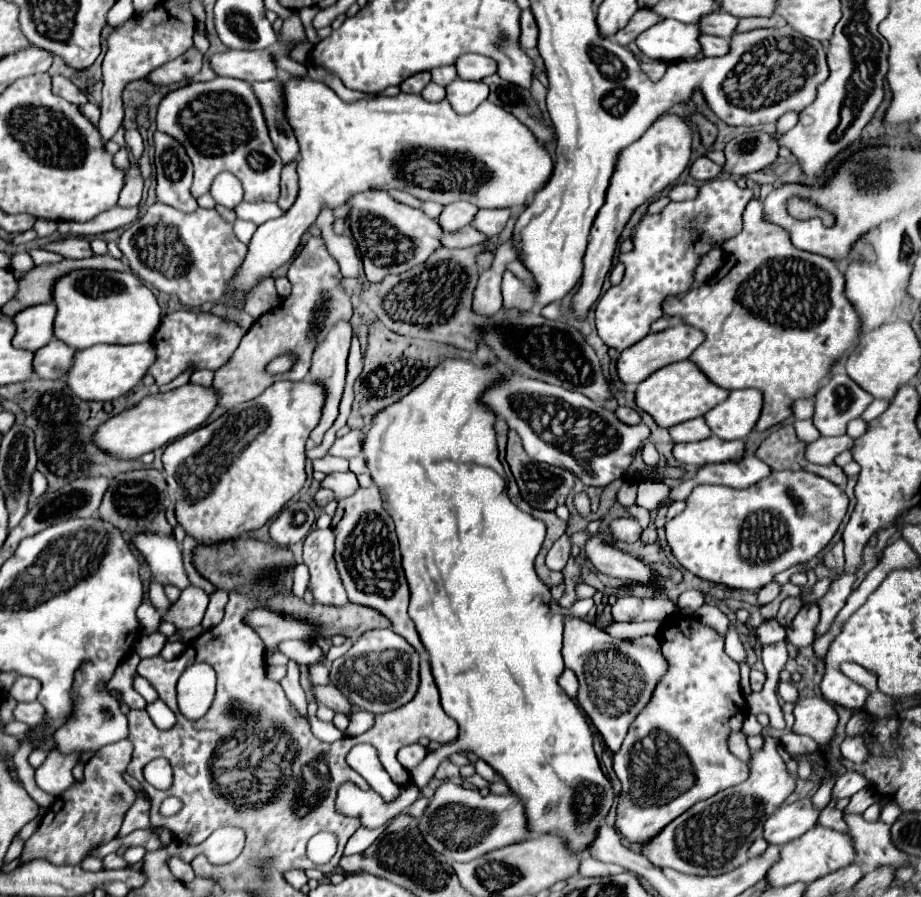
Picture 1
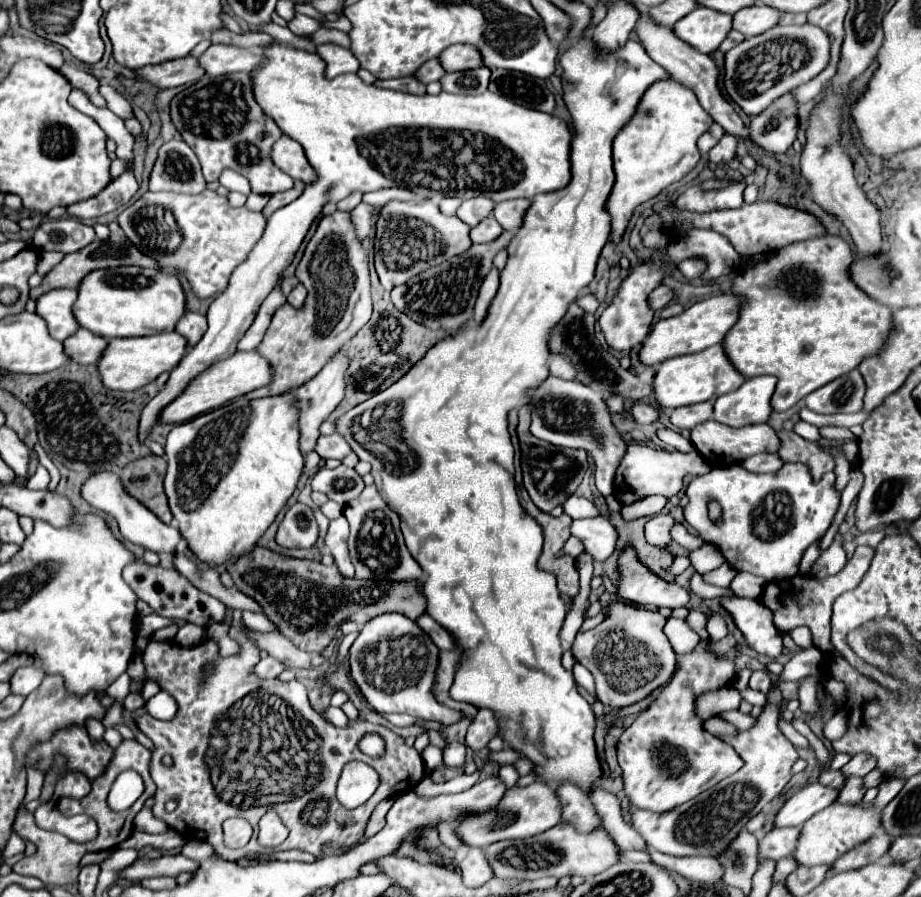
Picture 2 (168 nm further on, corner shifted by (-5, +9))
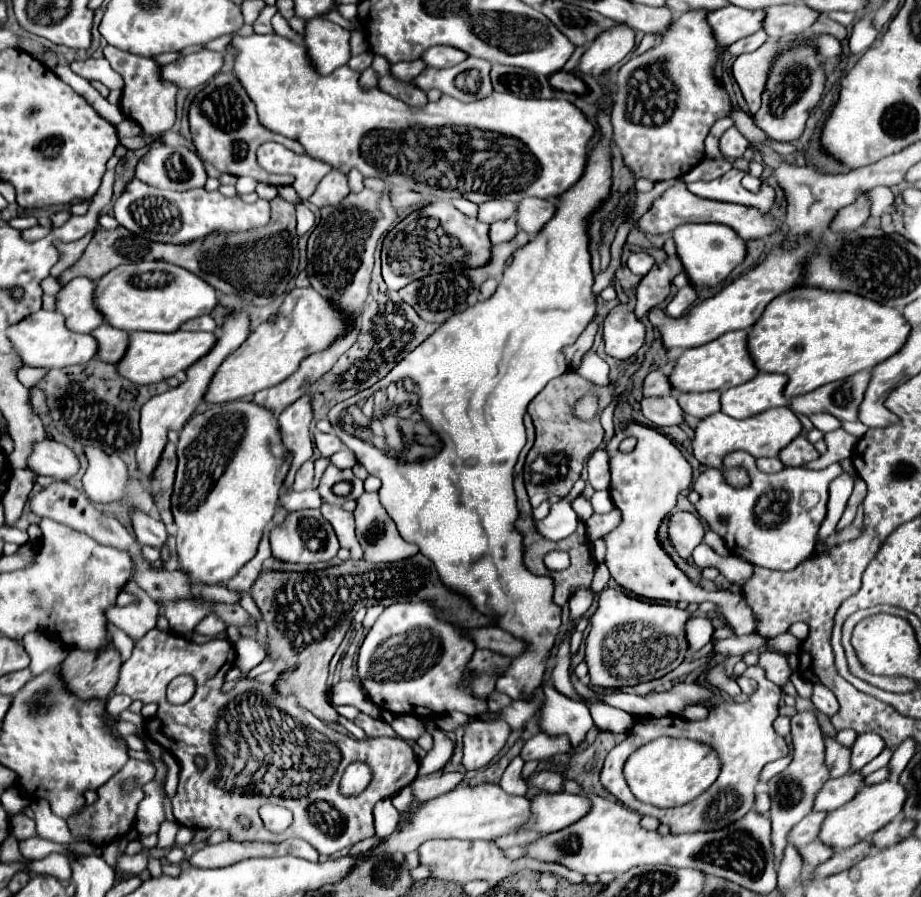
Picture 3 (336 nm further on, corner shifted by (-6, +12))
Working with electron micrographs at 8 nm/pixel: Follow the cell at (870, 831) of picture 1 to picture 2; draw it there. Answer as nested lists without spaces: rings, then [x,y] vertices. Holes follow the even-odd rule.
[[[849,777],[849,779],[845,781],[843,791],[839,793],[839,803],[845,803],[845,805],[859,805],[859,803],[863,801],[863,795],[865,795],[863,779]]]

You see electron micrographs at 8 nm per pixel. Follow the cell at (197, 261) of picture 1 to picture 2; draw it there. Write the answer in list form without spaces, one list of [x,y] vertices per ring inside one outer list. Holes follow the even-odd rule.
[[[211,189],[199,195],[147,191],[141,199],[123,209],[117,221],[127,239],[141,253],[157,261],[161,273],[183,275],[199,299],[207,299],[227,287],[231,271],[245,261],[265,229],[263,213],[249,211],[247,207],[233,209],[227,197]]]

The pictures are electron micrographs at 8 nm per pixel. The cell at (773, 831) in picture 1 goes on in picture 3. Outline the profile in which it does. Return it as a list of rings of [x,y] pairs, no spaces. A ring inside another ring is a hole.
[[[848,772],[840,778],[830,778],[822,790],[818,792],[818,800],[814,802],[814,810],[830,812],[834,808],[840,808],[842,804],[850,802],[856,792],[860,790],[864,778],[860,772]]]

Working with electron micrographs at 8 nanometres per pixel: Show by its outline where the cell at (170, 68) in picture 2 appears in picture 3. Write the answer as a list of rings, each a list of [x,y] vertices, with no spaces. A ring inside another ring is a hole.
[[[110,44],[104,48],[104,58],[124,78],[122,100],[120,100],[122,114],[128,120],[138,122],[142,126],[142,130],[152,136],[160,136],[160,134],[168,132],[176,122],[176,92],[178,92],[178,88],[174,88],[172,84],[162,84],[162,80],[158,80],[158,64],[152,58],[124,52]]]

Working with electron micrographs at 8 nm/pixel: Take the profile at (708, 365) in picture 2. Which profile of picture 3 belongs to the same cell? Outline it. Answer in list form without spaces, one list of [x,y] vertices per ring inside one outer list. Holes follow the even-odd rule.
[[[748,330],[726,332],[724,336],[708,342],[704,346],[696,346],[684,350],[678,358],[670,382],[680,392],[706,392],[706,390],[726,390],[732,386],[740,386],[752,380],[760,370],[756,368],[750,352],[748,352]]]

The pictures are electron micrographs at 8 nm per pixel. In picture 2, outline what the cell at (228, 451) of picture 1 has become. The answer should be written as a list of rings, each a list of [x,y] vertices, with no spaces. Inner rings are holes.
[[[293,391],[245,399],[239,397],[215,411],[209,411],[193,421],[175,425],[167,435],[167,475],[165,493],[173,517],[179,521],[179,531],[189,549],[209,565],[225,565],[245,551],[251,551],[267,527],[275,521],[277,513],[285,507],[287,499],[297,489],[297,481],[305,467],[305,457],[299,449],[299,415]]]

